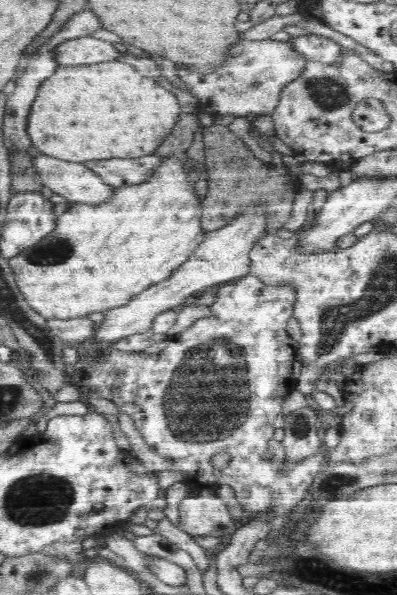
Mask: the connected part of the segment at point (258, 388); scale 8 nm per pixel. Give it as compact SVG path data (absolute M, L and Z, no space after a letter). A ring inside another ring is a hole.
M245 276L237 282L217 286L209 295L211 316L193 322L187 330L170 337L164 350L158 354L147 354L109 349L77 383L84 397L89 392L100 394L101 398L116 404L118 410L132 418L145 443L171 461L171 470L184 473L182 482L190 485L189 494L201 489L215 490L221 484L227 484L234 490L246 515L254 518L273 511L275 518L285 515L293 517L310 498L309 487L314 476L327 466L326 458L331 451L323 443L319 454L301 460L293 470L282 470L286 461L284 446L273 439L273 422L281 414L283 398L297 389L295 386L302 372L285 370L299 366L297 362L279 362L273 356L277 350L295 350L298 345L298 341L287 332L287 323L294 317L297 302L294 288L287 285L267 286L259 279ZM221 452L227 452L231 460L227 466L217 470L215 465L211 465L211 456ZM265 452L273 457L268 460L263 458Z

